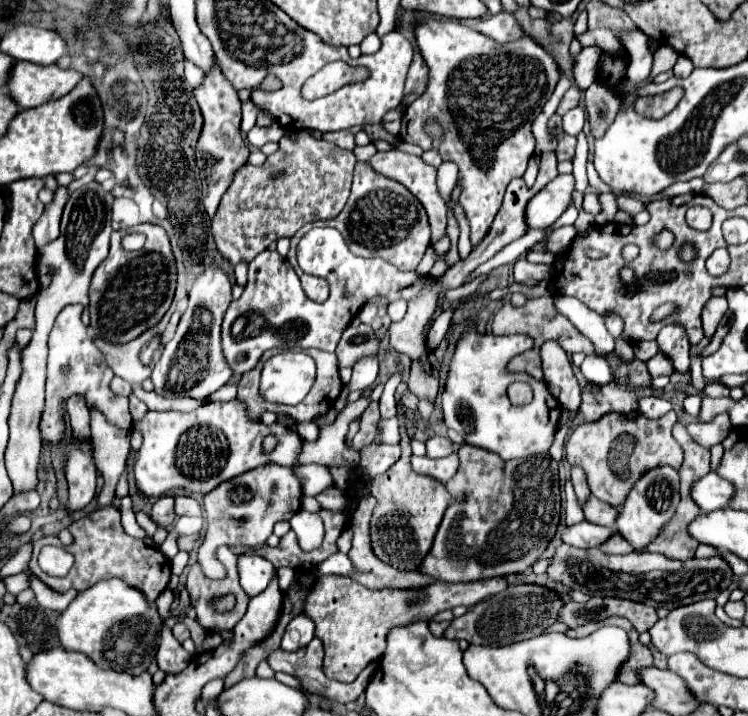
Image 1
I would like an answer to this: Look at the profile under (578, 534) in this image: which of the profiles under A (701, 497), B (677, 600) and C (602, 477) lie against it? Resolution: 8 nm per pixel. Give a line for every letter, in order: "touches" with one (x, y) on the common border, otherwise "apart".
A: apart
B: touches (579, 547)
C: apart

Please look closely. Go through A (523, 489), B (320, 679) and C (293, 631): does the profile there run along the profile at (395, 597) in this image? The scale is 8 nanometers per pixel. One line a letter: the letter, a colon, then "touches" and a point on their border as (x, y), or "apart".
A: touches (473, 580)
B: touches (330, 677)
C: touches (312, 620)

